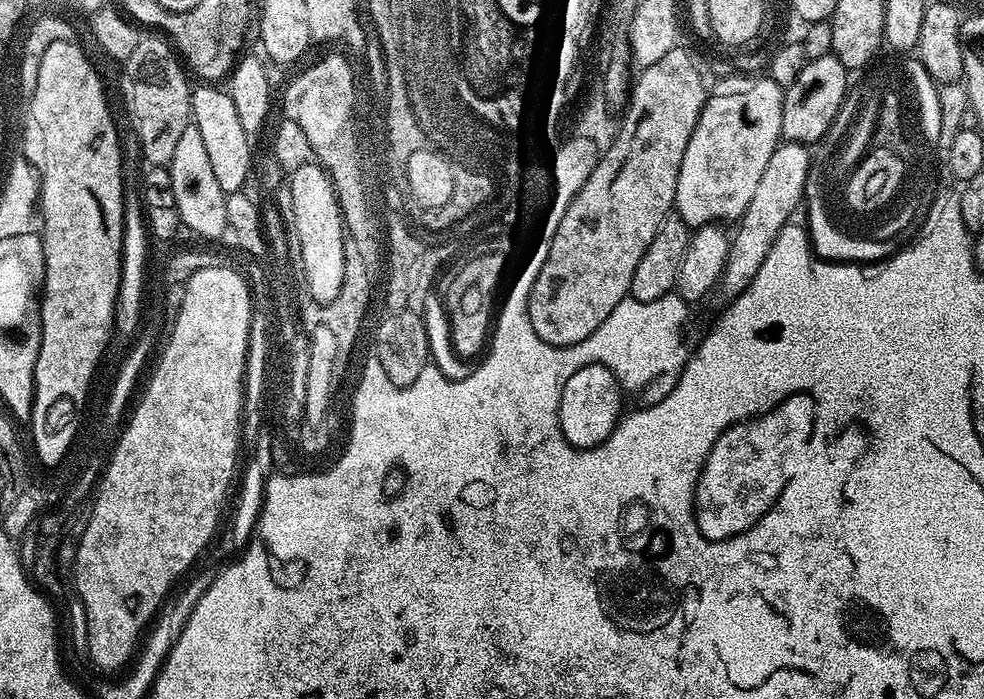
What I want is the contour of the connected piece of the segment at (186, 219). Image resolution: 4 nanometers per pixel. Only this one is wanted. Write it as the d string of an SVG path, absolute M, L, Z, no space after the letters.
M189 122L178 146L174 149L170 163L171 187L170 195L176 199L175 215L179 223L184 223L197 237L212 233L218 235L219 230L228 229L226 216L226 194L222 186L218 186L218 178L214 178L214 169L210 167L210 154L206 154L206 145L202 143L201 125Z

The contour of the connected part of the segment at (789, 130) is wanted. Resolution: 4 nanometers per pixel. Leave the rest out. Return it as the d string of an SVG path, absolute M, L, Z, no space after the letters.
M834 54L809 60L805 69L798 74L784 94L784 114L782 118L782 136L785 141L805 146L815 145L824 139L831 128L844 97L850 89L849 69Z

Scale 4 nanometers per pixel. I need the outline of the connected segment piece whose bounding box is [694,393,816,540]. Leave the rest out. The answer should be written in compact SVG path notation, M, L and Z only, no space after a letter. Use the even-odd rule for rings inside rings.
M794 394L761 416L730 425L718 438L718 442L714 442L708 460L700 471L700 481L696 484L694 509L698 530L707 540L729 540L732 536L747 532L772 508L790 480L790 468L794 468L794 458L809 451L815 412L816 405L811 395ZM740 428L746 428L746 436L748 436L742 458L740 458Z

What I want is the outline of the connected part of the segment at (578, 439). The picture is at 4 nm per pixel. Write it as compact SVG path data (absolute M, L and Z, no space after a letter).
M591 364L578 370L578 374L570 374L570 382L566 382L566 390L562 390L560 403L560 429L566 442L575 448L596 448L604 443L621 419L620 395L622 389L616 374L605 364Z

